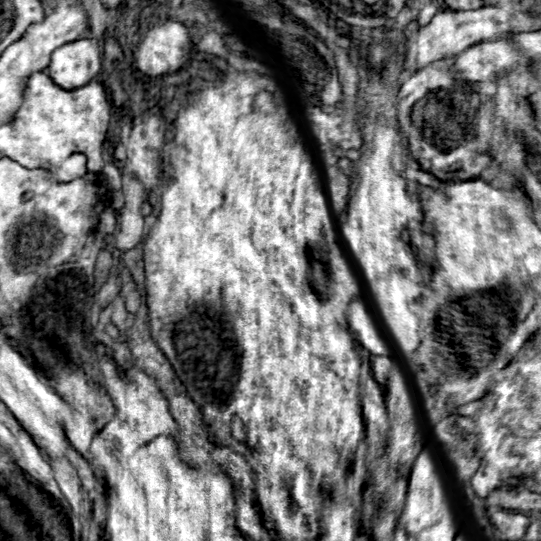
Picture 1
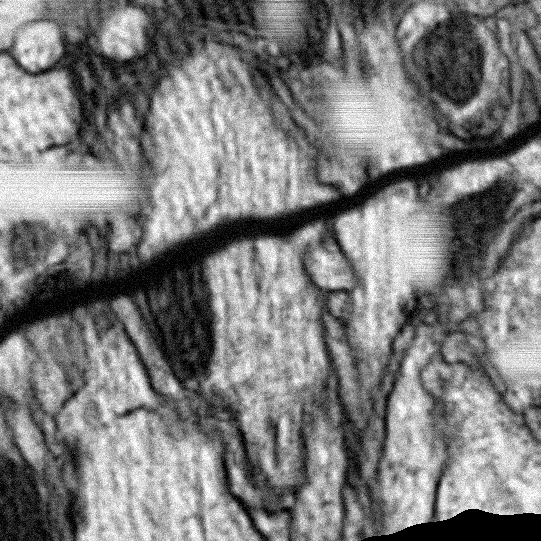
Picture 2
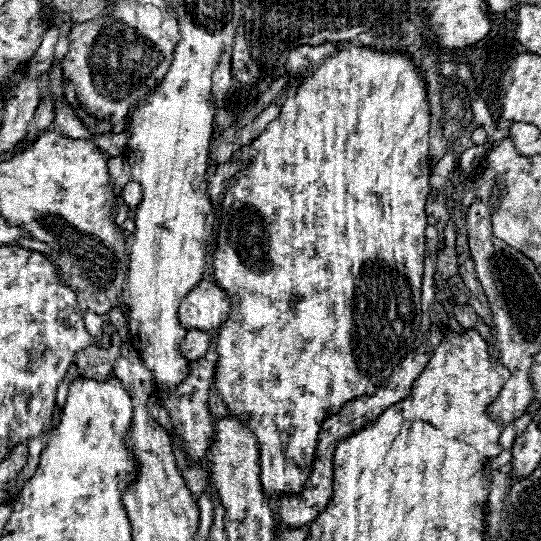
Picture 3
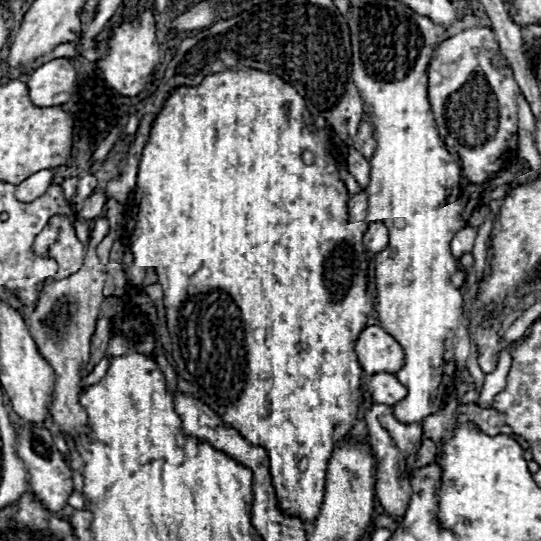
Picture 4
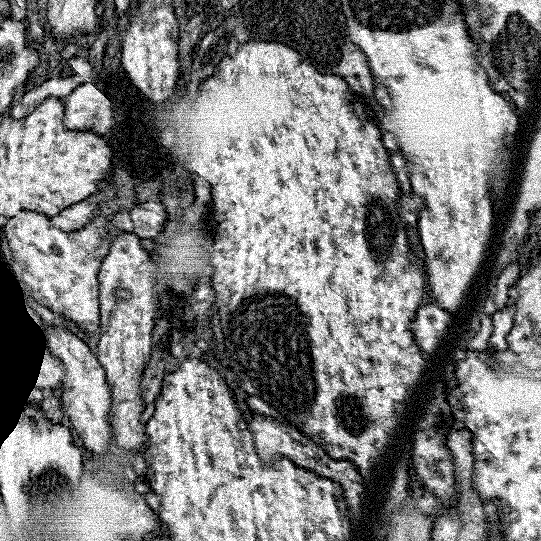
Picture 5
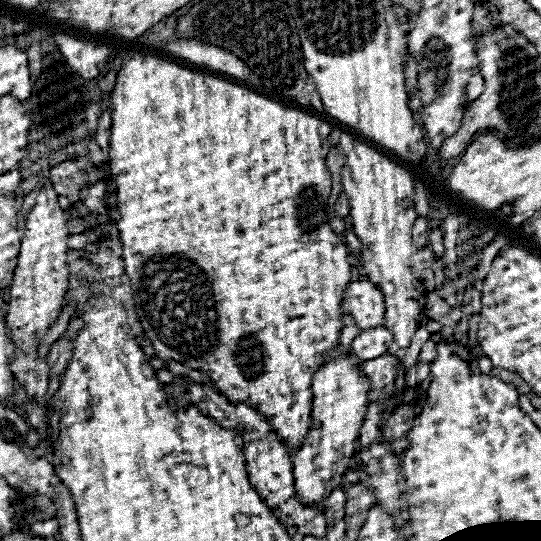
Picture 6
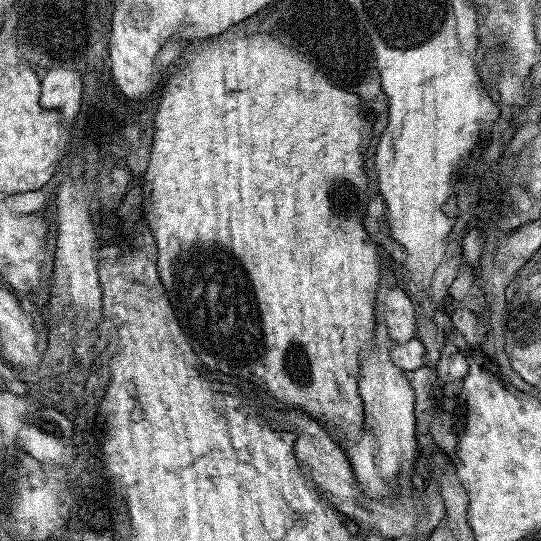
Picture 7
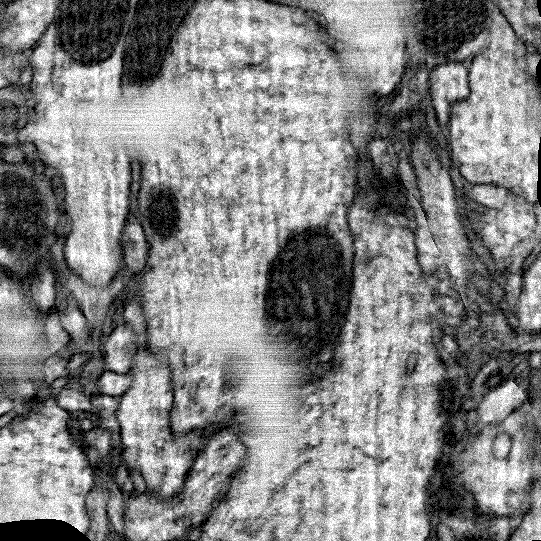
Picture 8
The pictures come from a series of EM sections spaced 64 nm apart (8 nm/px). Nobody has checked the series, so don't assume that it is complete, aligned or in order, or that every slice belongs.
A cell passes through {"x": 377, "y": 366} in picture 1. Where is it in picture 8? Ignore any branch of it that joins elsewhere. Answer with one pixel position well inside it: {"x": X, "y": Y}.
{"x": 110, "y": 385}

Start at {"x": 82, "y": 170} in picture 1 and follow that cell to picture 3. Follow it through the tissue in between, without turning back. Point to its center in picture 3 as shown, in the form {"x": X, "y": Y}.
{"x": 526, "y": 138}

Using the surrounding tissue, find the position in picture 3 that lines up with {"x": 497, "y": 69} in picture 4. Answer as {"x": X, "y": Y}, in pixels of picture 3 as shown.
{"x": 92, "y": 11}

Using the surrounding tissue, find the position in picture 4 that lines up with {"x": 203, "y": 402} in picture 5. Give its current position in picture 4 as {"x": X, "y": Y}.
{"x": 140, "y": 389}

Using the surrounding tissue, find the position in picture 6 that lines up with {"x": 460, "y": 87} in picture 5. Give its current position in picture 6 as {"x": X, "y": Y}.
{"x": 379, "y": 107}

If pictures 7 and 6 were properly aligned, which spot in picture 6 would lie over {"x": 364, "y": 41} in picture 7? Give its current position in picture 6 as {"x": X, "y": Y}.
{"x": 295, "y": 39}

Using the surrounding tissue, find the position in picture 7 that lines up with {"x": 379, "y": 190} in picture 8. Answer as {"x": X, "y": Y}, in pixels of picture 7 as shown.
{"x": 120, "y": 220}

